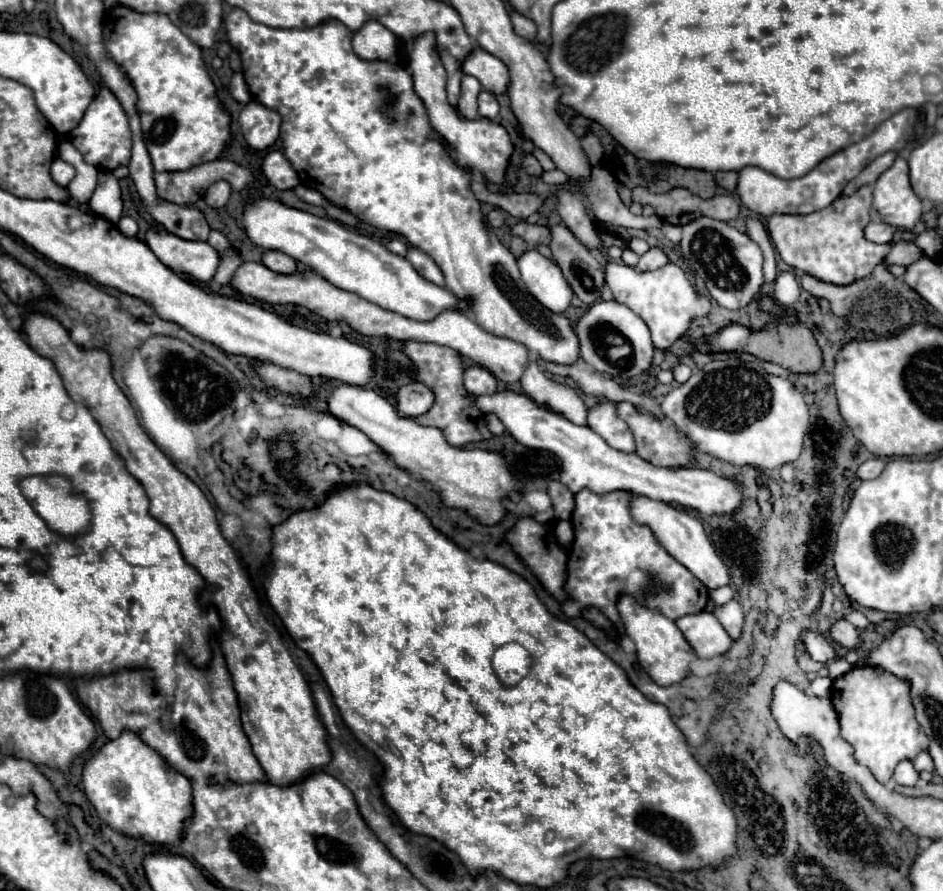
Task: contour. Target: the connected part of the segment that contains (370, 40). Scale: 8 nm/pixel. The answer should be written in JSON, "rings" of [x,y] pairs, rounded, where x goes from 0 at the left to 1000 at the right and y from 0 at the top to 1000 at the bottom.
{"rings":[[[388,24],[373,42],[375,59],[384,66],[414,66],[420,57],[420,39],[401,24]]]}

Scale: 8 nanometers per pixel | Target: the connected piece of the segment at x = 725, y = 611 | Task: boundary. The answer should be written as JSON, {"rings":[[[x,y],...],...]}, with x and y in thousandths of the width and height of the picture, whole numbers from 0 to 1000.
{"rings":[[[776,672],[770,679],[759,679],[755,688],[759,690],[759,695],[766,699],[766,704],[770,706],[770,710],[776,717],[783,717],[785,715],[787,704],[789,704],[789,688],[787,688],[785,677],[780,672]]]}

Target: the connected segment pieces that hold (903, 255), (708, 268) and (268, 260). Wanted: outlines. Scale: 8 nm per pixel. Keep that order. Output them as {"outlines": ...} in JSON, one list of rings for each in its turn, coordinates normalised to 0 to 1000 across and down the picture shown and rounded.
{"outlines":[[[[954,270],[946,277],[946,282],[940,286],[940,295],[967,295],[978,288],[978,279],[971,277],[965,270]]],[[[742,244],[723,255],[723,284],[725,293],[738,309],[742,309],[753,327],[753,331],[770,347],[785,347],[797,340],[806,322],[810,320],[808,295],[810,286],[806,277],[791,264],[768,248],[753,244]]],[[[282,282],[280,288],[278,288],[278,295],[284,302],[288,302],[293,306],[299,306],[299,309],[310,309],[310,306],[316,304],[316,295],[310,288],[297,284],[297,282]]]]}

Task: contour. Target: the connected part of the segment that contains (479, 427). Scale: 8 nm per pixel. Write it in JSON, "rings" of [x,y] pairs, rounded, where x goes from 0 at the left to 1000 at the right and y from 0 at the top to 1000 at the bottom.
{"rings":[[[431,383],[428,385],[428,396],[431,401],[437,405],[433,421],[439,423],[441,428],[448,428],[454,437],[460,439],[460,455],[456,457],[454,464],[443,466],[443,468],[435,468],[445,477],[458,477],[464,479],[473,495],[481,502],[492,502],[496,497],[505,497],[505,495],[515,495],[522,490],[522,486],[517,484],[515,477],[515,468],[513,464],[505,457],[503,446],[492,437],[492,410],[490,410],[490,401],[471,387],[462,387],[462,385],[445,385],[445,383]]]}

